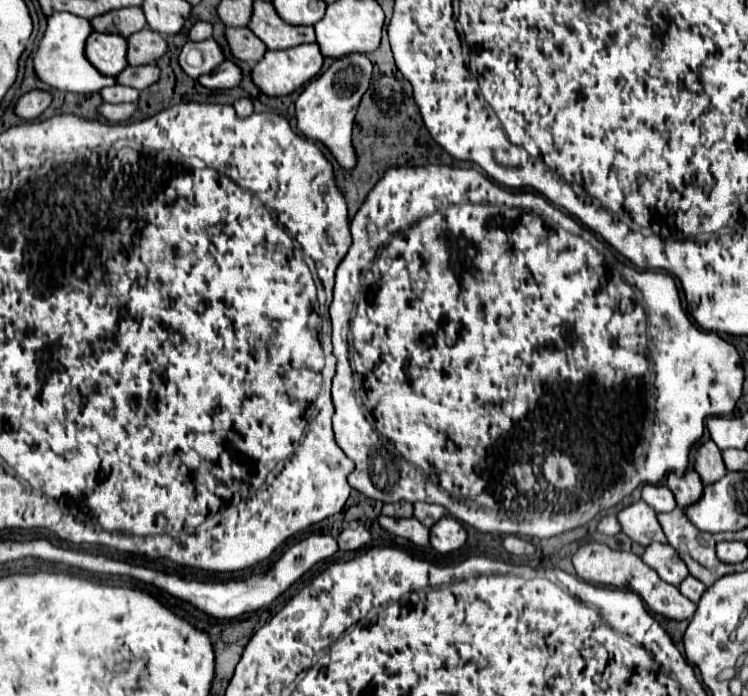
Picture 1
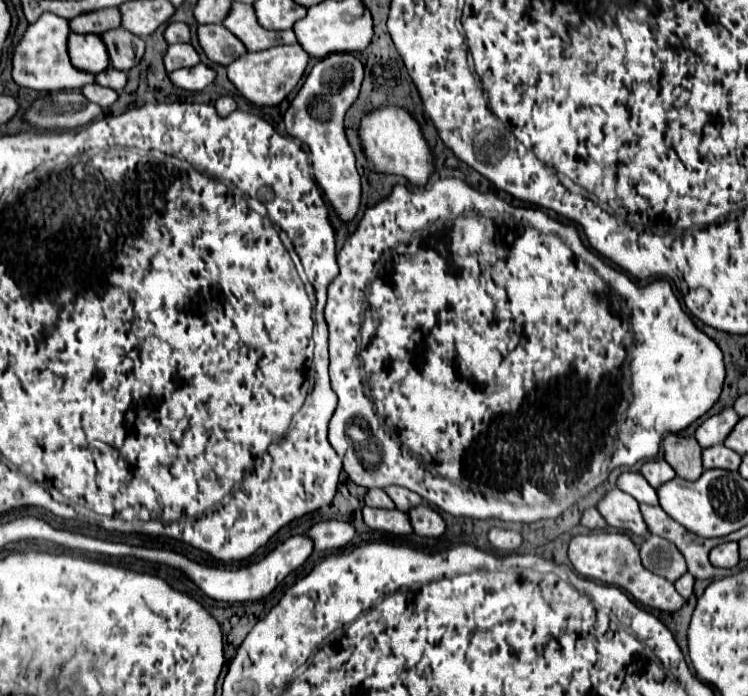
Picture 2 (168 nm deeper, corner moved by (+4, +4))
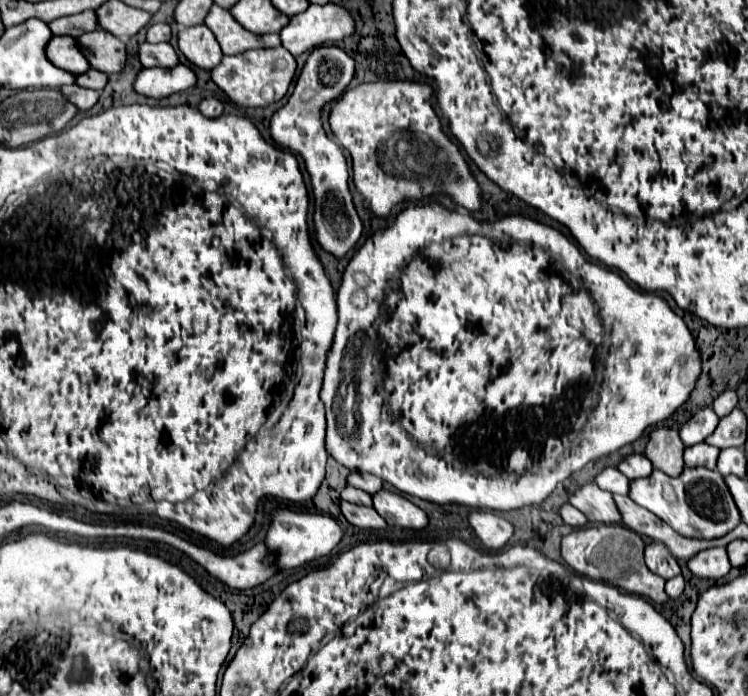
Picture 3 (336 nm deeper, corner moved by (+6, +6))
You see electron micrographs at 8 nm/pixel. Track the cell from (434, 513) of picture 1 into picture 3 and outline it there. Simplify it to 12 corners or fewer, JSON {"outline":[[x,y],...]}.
{"outline":[[350,471],[346,483],[370,495],[382,489],[382,479]]}

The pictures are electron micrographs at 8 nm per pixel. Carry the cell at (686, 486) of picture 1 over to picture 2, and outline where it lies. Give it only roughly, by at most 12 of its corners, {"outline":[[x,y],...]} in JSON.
{"outline":[[660,459],[644,463],[640,473],[652,487],[672,481],[676,471]]}

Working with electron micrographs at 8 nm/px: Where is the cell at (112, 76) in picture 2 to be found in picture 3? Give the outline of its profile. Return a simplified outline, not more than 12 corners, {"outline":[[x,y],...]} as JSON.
{"outline":[[90,71],[76,75],[80,87],[100,91],[108,83],[102,71]]}

